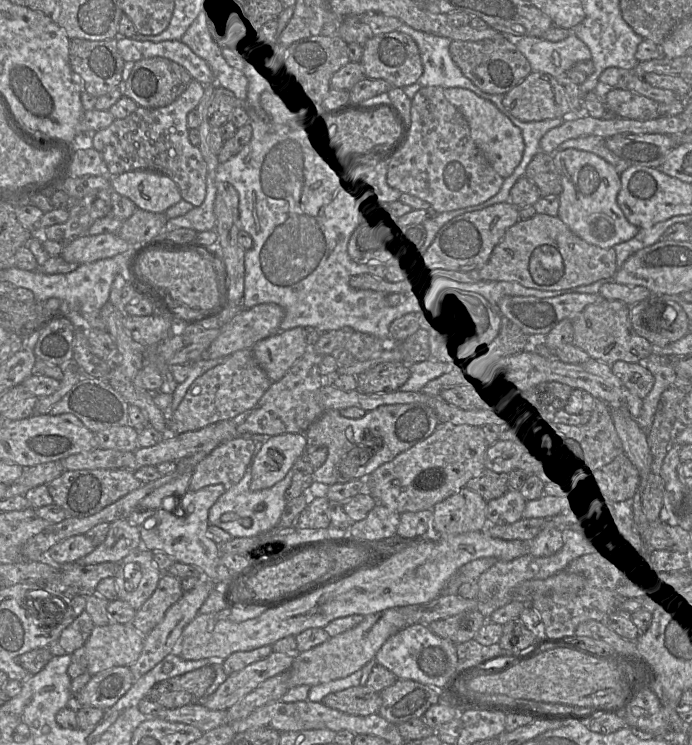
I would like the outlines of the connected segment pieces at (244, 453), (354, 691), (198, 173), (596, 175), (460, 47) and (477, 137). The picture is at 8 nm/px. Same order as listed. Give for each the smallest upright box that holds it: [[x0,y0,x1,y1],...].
[[189,436,255,491],[322,685,380,716],[83,79,208,207],[553,149,639,249],[449,34,532,95],[444,87,525,177]]

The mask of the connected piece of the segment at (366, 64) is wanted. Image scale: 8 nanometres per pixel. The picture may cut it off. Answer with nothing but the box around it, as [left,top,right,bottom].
[359,31,423,88]

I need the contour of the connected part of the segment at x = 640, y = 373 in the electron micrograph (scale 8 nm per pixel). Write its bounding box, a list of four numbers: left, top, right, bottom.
[611,361,653,400]

